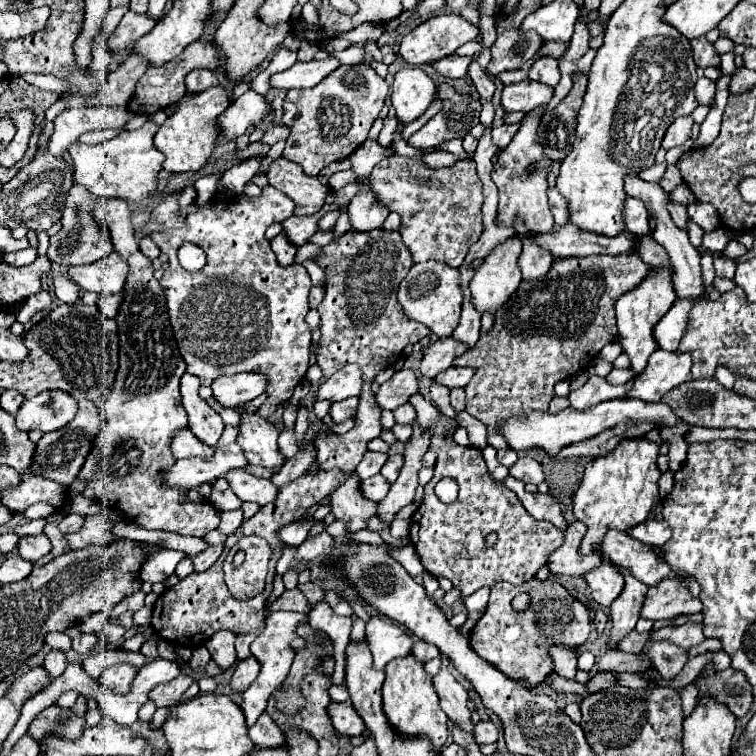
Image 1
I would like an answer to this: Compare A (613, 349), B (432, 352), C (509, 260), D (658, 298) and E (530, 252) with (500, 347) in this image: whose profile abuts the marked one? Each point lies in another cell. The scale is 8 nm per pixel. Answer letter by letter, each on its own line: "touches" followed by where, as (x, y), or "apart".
A: touches (605, 345)
B: touches (459, 356)
C: touches (509, 298)
D: touches (626, 293)
E: touches (542, 277)

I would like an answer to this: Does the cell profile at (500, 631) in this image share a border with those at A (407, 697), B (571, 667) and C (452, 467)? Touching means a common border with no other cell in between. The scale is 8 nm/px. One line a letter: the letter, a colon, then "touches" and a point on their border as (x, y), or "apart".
A: apart
B: touches (550, 657)
C: touches (511, 583)

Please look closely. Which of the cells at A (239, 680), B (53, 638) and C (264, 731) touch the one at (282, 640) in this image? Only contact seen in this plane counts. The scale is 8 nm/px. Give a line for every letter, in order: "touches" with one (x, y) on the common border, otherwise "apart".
A: touches (257, 674)
B: apart
C: touches (256, 721)

